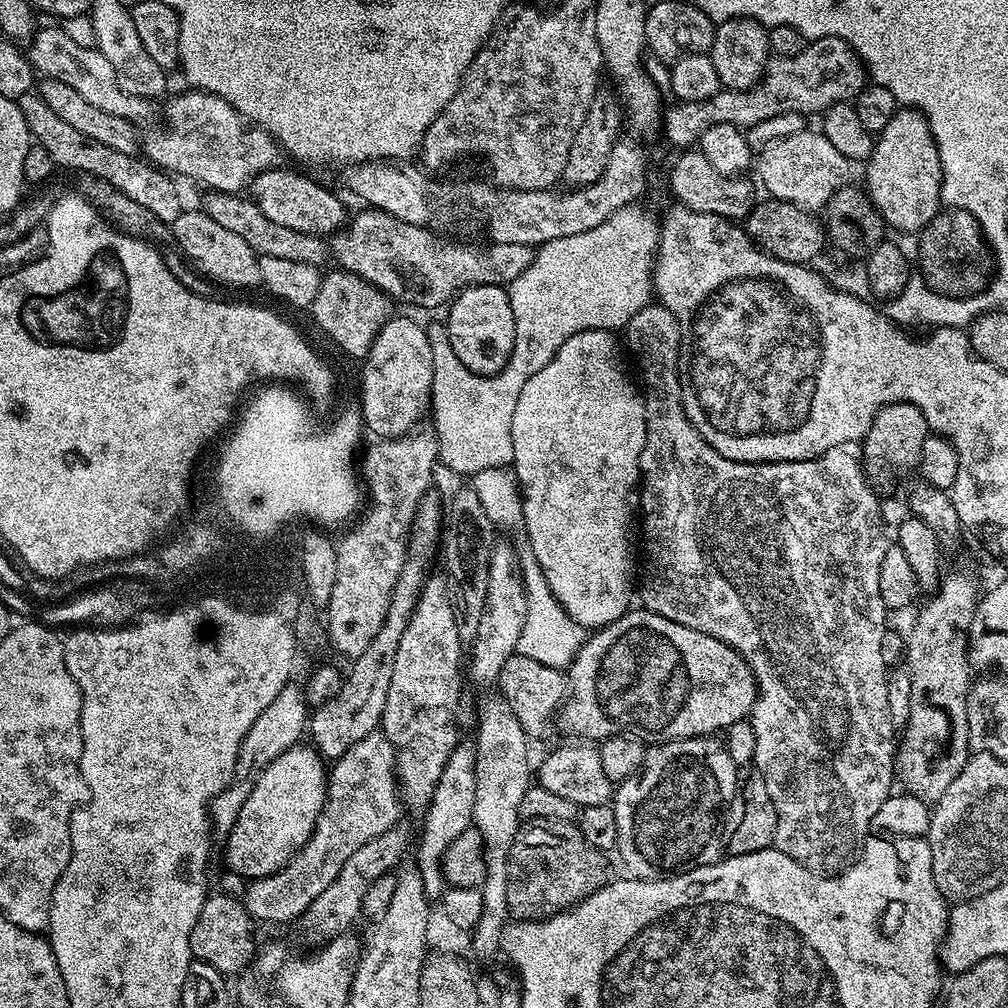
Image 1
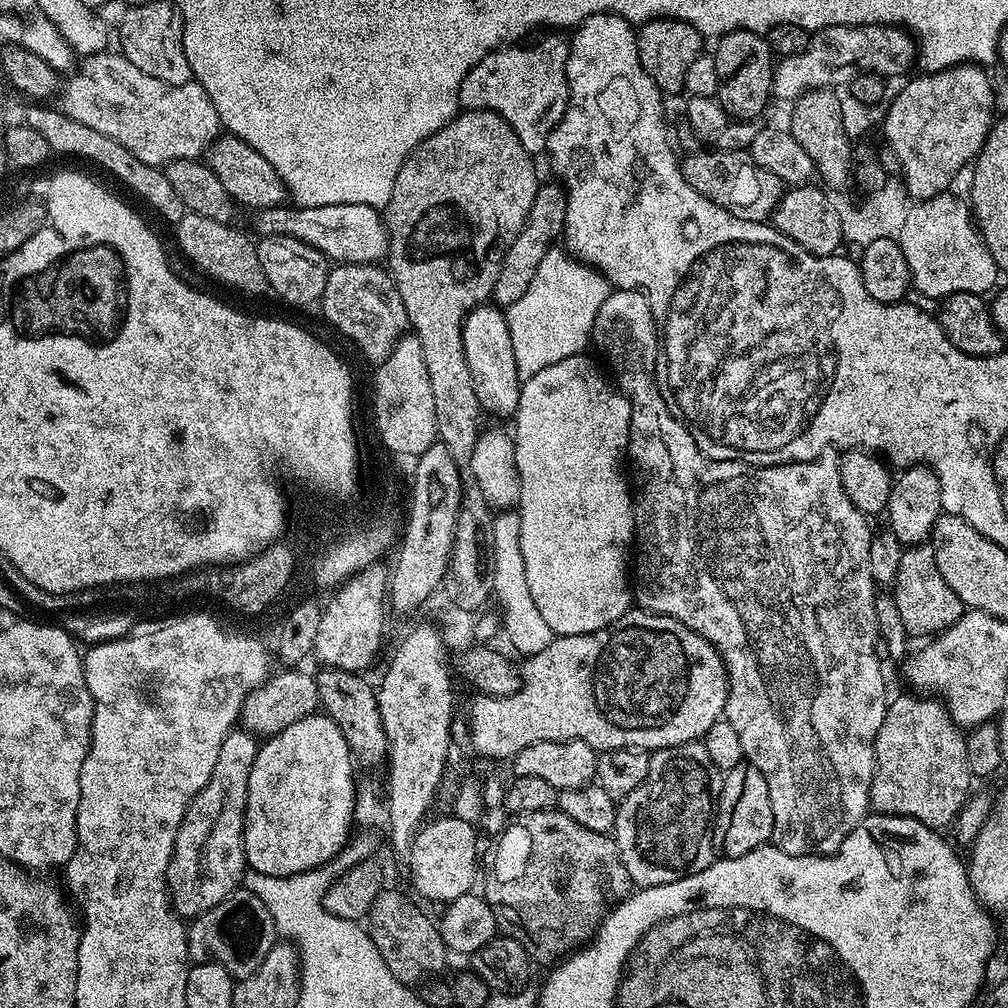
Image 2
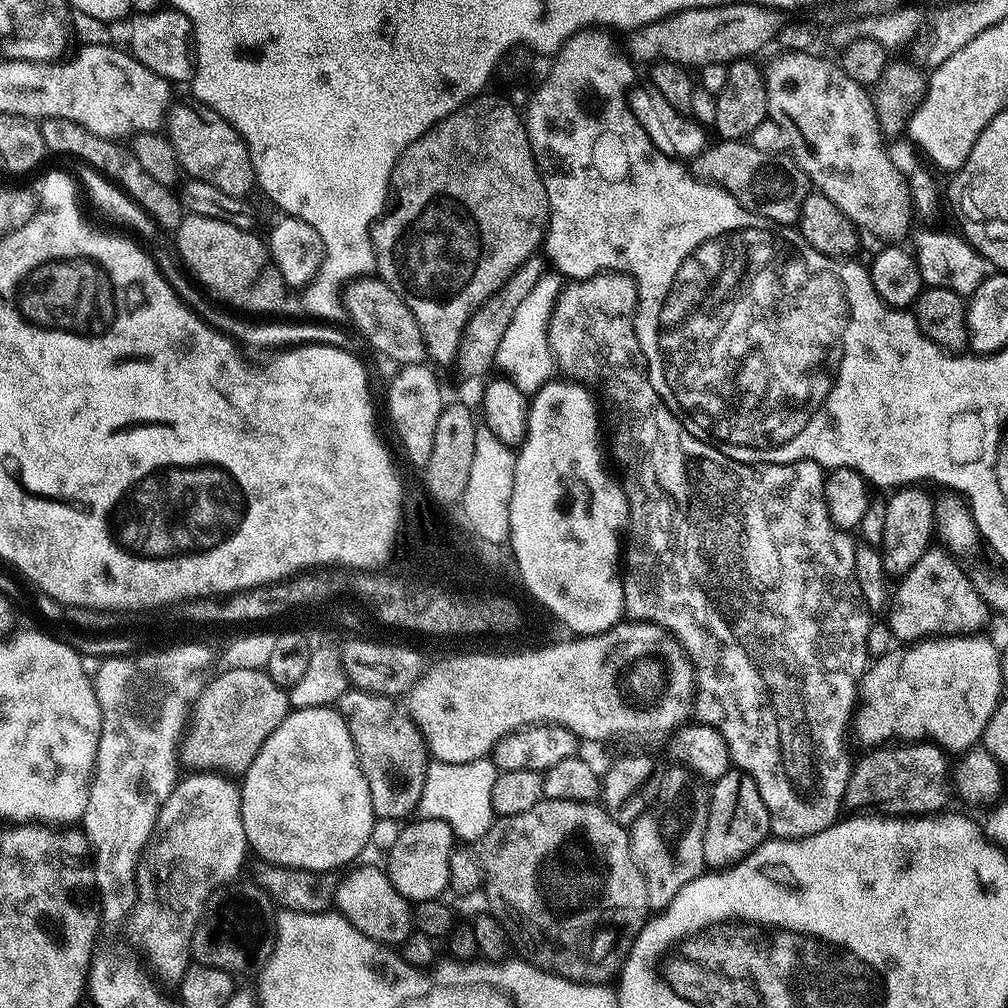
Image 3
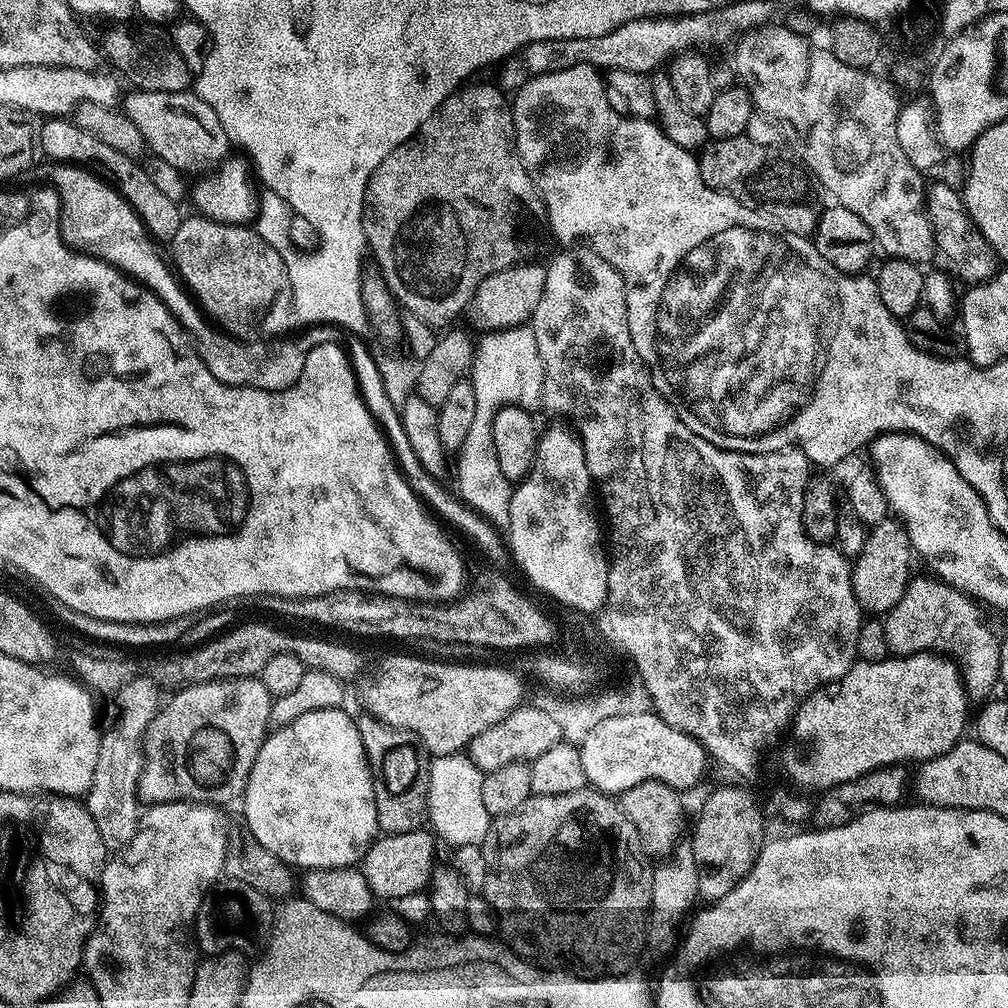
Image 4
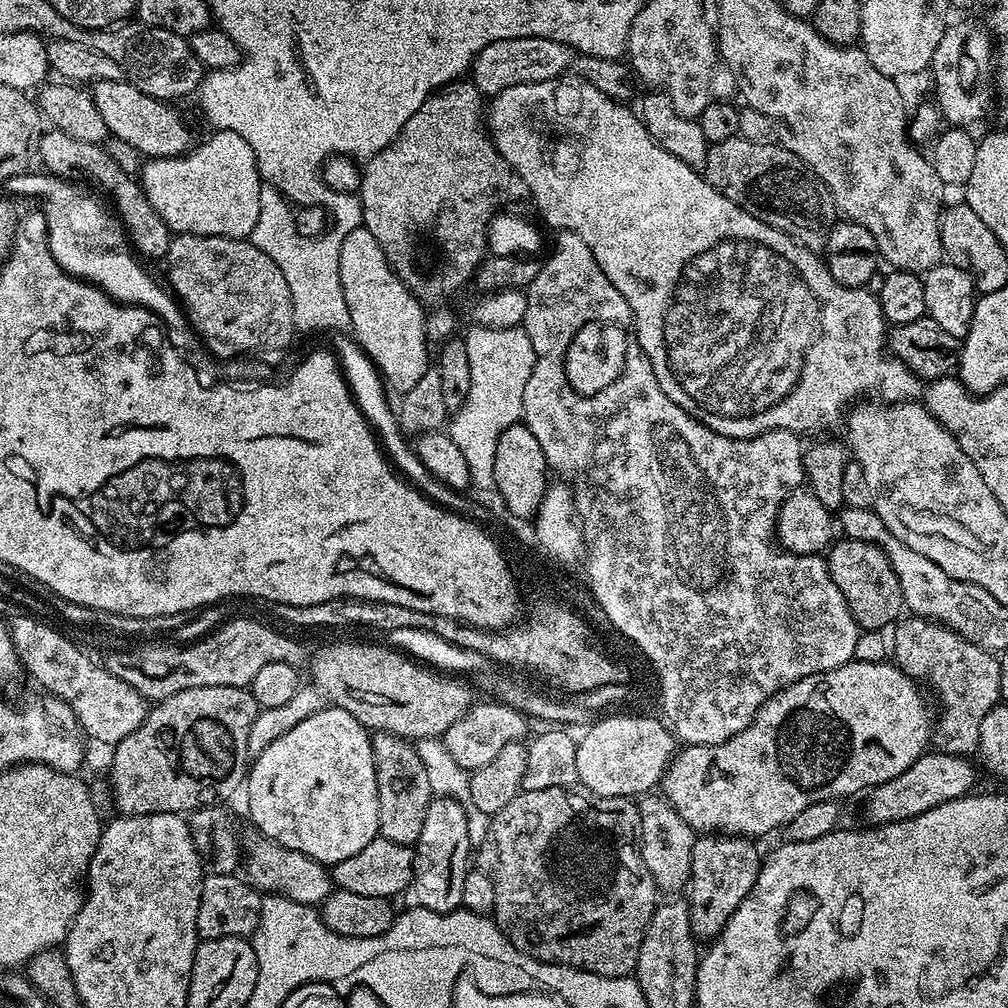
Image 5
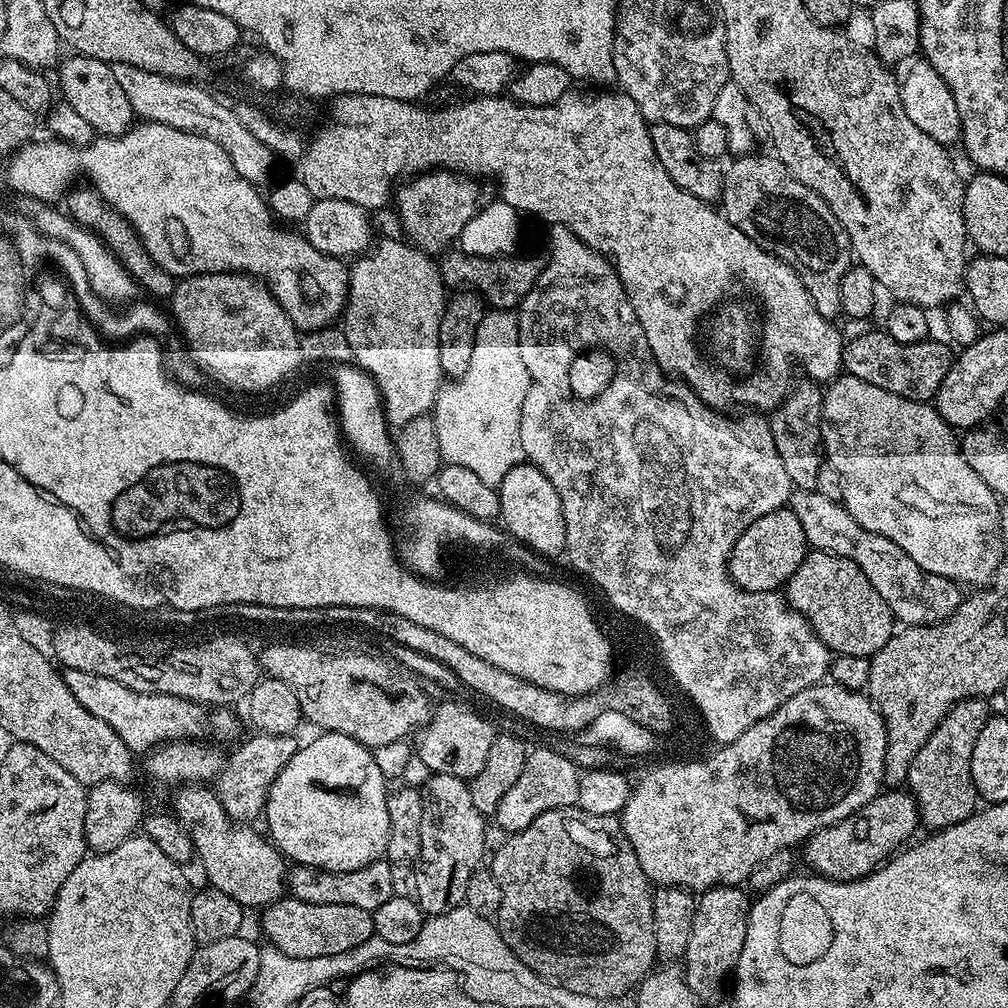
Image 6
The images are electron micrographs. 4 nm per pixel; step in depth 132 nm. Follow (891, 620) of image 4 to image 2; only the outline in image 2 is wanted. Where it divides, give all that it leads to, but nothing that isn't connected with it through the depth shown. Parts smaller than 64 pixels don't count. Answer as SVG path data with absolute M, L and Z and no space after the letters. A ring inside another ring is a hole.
M931 543L913 544L905 547L902 563L894 585L898 614L902 614L902 626L906 626L909 637L932 638L960 621L966 609L958 594L946 586L946 578L938 574L938 562L934 562Z

